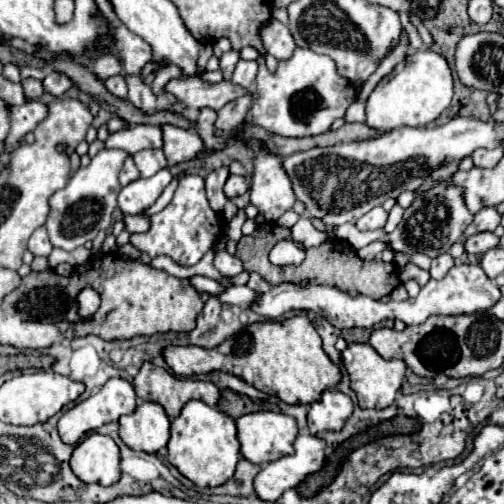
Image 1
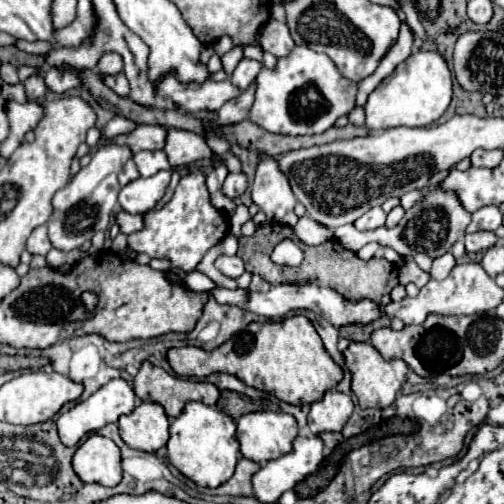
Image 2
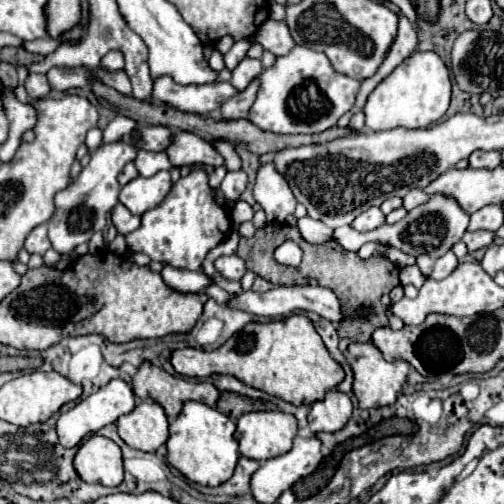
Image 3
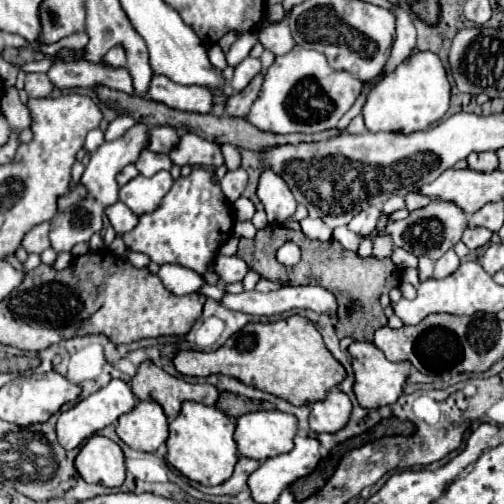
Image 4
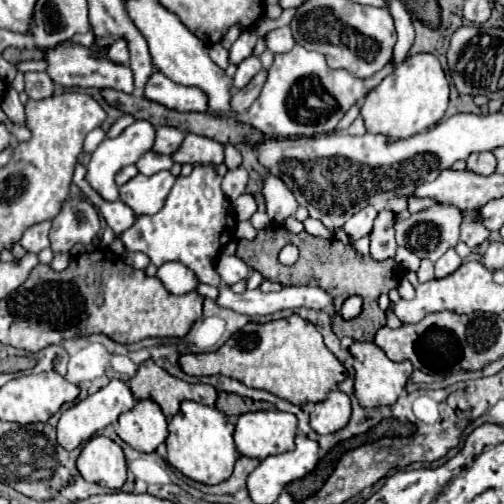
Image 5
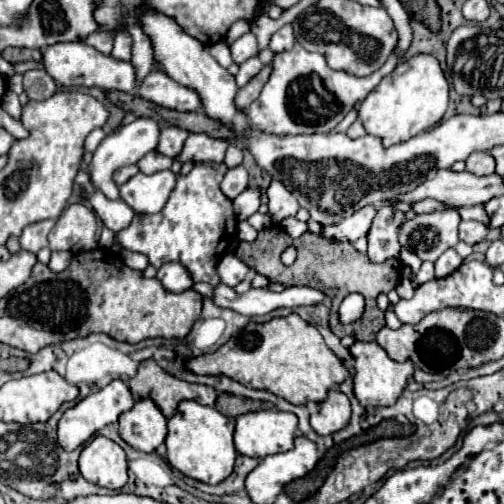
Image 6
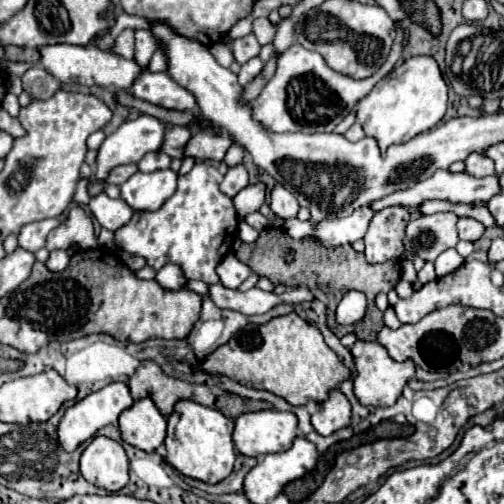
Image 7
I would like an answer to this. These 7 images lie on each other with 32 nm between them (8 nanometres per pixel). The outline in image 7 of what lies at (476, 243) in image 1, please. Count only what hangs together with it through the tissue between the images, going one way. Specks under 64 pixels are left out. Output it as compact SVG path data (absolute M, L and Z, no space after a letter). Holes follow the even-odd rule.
M460 218L458 220L458 234L460 240L468 240L468 242L476 242L484 236L484 224L480 224L478 220L472 218Z

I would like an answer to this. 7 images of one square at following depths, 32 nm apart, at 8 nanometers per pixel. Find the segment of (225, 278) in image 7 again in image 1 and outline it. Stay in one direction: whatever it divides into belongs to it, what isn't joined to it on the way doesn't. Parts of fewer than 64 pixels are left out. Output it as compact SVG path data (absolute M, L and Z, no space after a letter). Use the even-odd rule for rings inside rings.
M216 242L214 244L214 266L220 274L224 276L234 276L234 274L240 274L242 272L242 264L236 256L228 254L228 250L224 248L226 244L224 242Z

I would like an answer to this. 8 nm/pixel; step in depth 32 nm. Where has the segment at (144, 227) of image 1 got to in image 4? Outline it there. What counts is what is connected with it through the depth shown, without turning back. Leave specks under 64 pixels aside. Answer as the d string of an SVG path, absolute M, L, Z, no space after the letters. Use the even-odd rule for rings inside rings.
M116 202L112 208L108 208L106 216L108 216L110 224L114 226L116 234L126 234L126 232L134 230L138 224L138 216L132 214L132 210L122 202Z

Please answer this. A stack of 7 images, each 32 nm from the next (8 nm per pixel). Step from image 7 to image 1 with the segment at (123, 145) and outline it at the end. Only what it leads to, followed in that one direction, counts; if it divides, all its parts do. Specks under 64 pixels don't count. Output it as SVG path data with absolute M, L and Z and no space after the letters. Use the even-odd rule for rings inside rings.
M100 150L88 168L78 168L68 180L66 188L54 192L48 200L50 214L46 220L46 230L54 248L72 252L78 246L96 238L96 232L108 230L112 226L112 212L116 208L116 196L122 186L116 182L126 160L126 152L120 150Z

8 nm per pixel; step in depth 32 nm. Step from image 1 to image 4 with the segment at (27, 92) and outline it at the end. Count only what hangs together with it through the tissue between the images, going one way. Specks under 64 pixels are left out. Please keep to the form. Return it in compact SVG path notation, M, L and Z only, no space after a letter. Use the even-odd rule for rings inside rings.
M26 74L26 92L30 98L46 98L54 90L46 74Z

